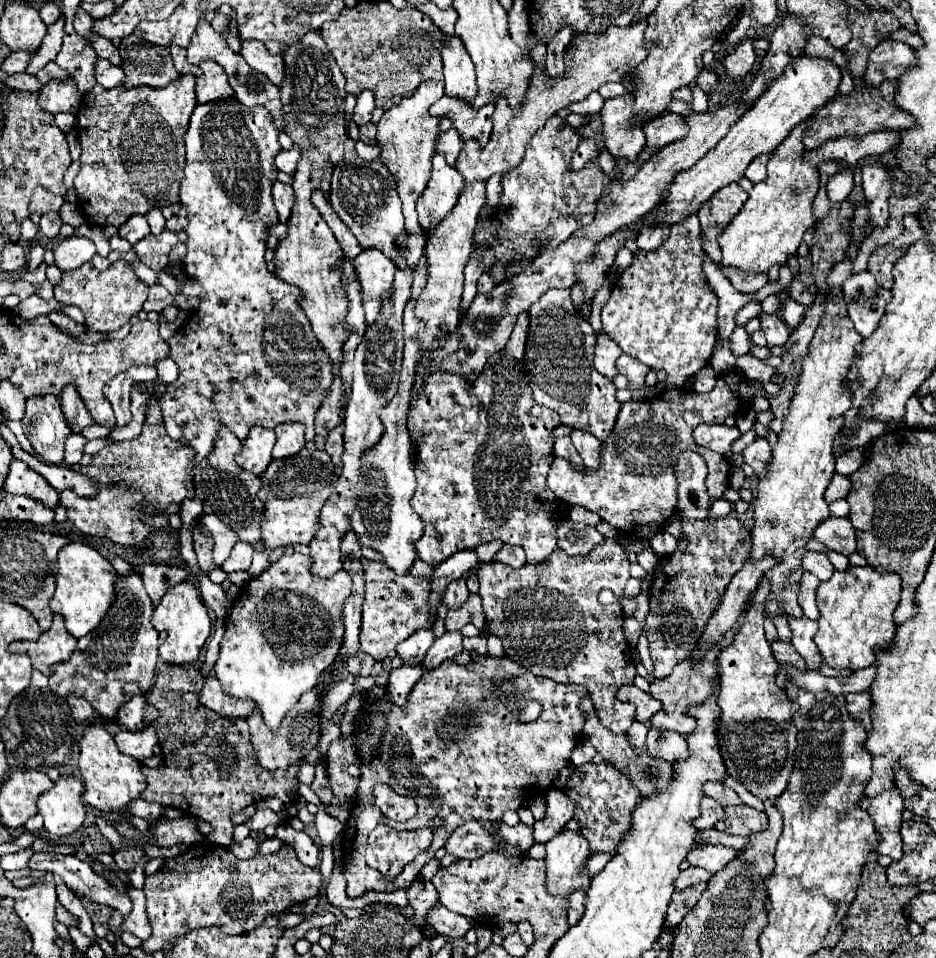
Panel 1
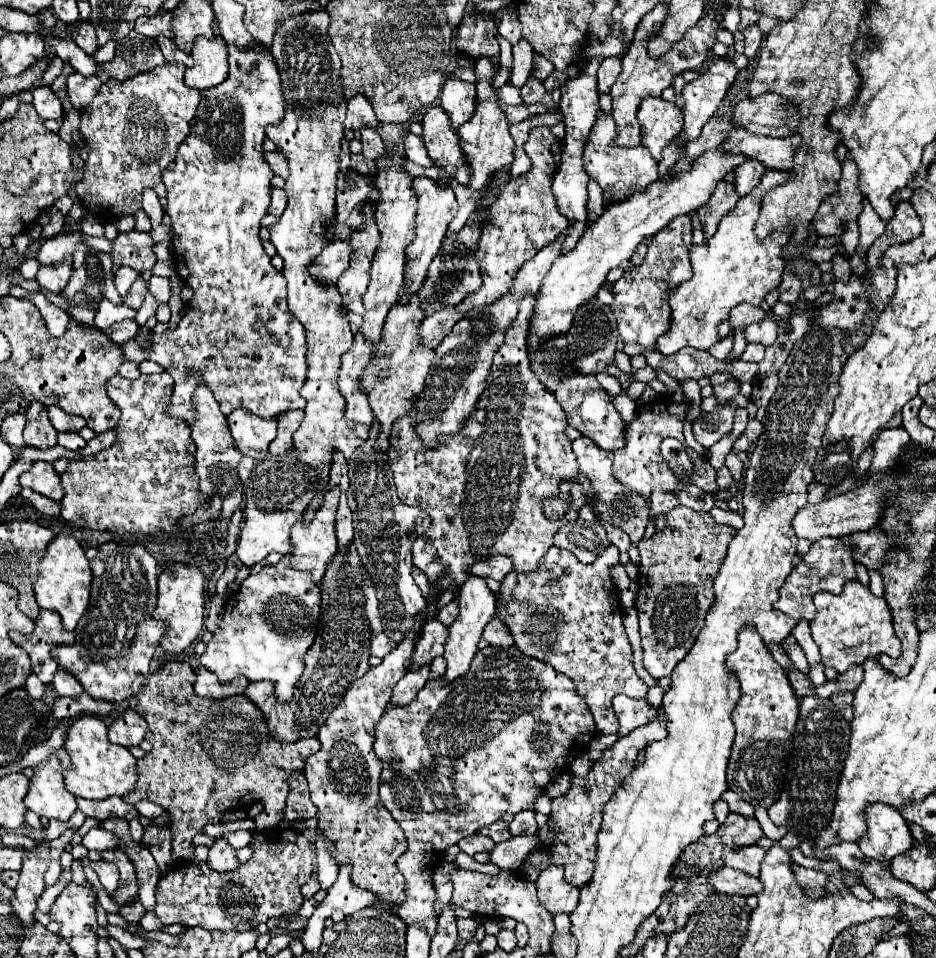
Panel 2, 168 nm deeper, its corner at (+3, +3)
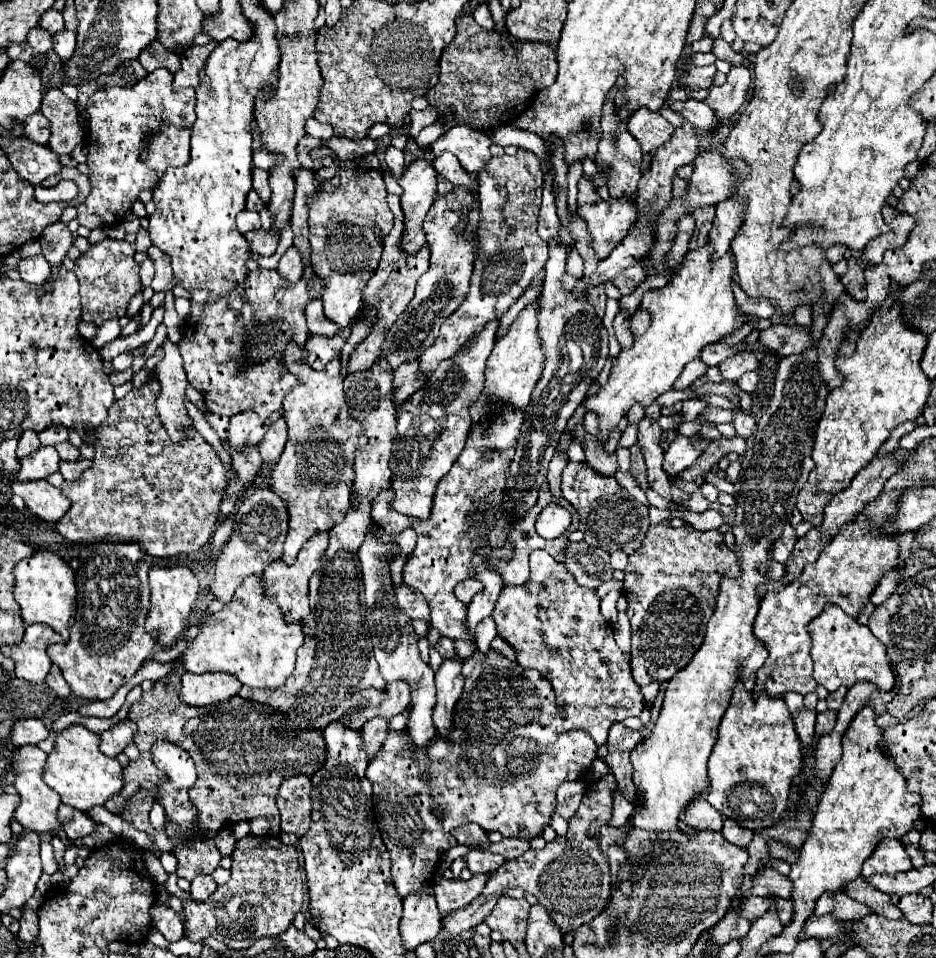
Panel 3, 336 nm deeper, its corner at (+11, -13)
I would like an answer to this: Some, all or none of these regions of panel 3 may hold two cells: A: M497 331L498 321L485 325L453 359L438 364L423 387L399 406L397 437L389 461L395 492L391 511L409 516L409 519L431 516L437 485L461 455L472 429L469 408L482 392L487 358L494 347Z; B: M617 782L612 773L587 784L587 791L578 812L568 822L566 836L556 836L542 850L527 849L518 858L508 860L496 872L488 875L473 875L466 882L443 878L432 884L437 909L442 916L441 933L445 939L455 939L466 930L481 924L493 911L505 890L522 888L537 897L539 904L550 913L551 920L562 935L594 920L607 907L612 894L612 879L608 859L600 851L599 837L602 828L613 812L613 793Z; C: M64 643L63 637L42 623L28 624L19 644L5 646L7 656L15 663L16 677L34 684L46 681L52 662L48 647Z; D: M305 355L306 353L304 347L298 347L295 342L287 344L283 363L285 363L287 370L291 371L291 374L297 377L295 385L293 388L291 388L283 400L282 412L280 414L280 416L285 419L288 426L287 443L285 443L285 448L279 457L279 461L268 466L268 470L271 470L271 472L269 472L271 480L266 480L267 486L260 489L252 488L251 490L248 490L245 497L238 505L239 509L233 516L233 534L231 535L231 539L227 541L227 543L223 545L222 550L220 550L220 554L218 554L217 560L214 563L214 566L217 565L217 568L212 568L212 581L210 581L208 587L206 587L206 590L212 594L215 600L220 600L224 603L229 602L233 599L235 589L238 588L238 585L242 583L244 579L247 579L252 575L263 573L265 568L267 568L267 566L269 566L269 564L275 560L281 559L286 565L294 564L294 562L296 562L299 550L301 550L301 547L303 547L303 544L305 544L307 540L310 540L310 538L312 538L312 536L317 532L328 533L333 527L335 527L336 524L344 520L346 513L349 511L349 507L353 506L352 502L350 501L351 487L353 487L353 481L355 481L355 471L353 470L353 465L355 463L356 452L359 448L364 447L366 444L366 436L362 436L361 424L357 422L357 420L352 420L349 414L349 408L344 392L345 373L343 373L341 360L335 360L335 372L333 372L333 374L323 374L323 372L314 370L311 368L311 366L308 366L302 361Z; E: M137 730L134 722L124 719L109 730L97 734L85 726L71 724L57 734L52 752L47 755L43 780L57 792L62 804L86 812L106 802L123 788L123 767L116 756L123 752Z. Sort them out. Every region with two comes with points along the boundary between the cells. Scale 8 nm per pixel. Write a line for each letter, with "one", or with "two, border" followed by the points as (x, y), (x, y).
A: one
B: two, border (490, 874), (481, 891), (469, 903), (442, 917)
C: one
D: two, border (266, 486), (272, 489), (285, 502), (288, 515), (287, 532), (280, 558)
E: two, border (100, 734), (99, 749), (104, 754), (115, 757)

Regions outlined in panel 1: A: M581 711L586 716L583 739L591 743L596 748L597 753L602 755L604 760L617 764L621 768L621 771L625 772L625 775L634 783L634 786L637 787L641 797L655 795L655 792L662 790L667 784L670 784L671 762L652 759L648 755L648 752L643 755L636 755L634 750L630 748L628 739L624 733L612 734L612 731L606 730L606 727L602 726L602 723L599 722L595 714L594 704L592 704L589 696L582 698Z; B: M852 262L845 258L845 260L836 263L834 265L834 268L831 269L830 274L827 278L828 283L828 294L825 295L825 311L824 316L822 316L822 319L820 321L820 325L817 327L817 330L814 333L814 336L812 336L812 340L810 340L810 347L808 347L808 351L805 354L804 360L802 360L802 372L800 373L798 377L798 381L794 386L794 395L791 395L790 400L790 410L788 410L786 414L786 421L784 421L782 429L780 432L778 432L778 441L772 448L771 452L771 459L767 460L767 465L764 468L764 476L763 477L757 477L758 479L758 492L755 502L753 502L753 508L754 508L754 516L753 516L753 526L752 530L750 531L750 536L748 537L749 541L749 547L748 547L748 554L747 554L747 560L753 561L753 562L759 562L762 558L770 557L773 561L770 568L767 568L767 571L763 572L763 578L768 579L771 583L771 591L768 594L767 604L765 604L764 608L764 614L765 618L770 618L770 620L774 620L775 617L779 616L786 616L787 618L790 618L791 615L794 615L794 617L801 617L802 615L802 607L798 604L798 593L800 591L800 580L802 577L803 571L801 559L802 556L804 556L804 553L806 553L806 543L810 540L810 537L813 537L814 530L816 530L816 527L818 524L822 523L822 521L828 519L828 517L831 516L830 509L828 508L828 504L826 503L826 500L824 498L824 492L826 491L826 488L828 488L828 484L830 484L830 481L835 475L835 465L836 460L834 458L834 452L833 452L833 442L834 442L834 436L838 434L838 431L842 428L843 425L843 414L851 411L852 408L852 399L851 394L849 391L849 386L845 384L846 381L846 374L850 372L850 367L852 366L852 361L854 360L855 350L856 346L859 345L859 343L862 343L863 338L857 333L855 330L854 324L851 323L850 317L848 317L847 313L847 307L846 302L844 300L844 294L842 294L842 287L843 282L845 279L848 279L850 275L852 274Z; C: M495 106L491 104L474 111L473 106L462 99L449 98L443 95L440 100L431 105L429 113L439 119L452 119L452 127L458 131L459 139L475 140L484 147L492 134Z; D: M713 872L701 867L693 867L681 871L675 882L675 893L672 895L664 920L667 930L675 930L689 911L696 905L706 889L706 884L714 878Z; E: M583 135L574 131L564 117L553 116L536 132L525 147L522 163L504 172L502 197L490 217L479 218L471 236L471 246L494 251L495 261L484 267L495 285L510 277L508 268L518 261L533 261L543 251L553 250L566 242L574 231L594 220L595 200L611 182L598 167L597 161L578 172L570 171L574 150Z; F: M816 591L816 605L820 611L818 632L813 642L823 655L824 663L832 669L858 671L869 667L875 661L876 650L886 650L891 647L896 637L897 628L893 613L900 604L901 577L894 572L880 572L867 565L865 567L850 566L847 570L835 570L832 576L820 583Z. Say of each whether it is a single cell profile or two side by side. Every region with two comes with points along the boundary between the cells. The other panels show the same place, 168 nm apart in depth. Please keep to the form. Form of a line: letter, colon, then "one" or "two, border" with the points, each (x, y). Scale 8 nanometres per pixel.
A: one
B: one
C: one
D: two, border (705, 885), (702, 882), (698, 882), (695, 885), (675, 891)
E: one
F: one

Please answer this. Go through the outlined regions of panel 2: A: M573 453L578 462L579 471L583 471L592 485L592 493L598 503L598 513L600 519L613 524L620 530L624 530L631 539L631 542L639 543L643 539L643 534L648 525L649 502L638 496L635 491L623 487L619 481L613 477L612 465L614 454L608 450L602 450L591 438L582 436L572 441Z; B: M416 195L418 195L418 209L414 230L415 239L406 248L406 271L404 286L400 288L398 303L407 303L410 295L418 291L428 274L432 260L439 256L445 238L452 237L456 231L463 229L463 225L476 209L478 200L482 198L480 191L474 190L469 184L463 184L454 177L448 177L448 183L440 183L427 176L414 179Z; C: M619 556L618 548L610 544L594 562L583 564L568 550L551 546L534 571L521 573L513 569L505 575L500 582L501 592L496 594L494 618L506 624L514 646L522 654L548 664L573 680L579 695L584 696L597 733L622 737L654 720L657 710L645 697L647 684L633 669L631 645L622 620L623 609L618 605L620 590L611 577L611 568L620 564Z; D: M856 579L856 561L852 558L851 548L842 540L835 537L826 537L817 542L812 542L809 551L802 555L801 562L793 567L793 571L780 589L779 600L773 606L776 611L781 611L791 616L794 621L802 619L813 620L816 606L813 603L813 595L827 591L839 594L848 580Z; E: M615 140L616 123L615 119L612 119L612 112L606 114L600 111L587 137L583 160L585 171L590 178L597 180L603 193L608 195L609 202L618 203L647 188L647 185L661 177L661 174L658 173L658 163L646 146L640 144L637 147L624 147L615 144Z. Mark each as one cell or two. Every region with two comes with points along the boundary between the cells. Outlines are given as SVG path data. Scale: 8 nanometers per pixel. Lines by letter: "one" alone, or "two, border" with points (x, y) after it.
A: one
B: two, border (448, 183), (453, 190), (457, 210), (447, 225), (446, 237)
C: two, border (644, 697), (635, 698), (622, 693), (613, 697), (611, 706), (619, 723), (617, 733)
D: one
E: one

